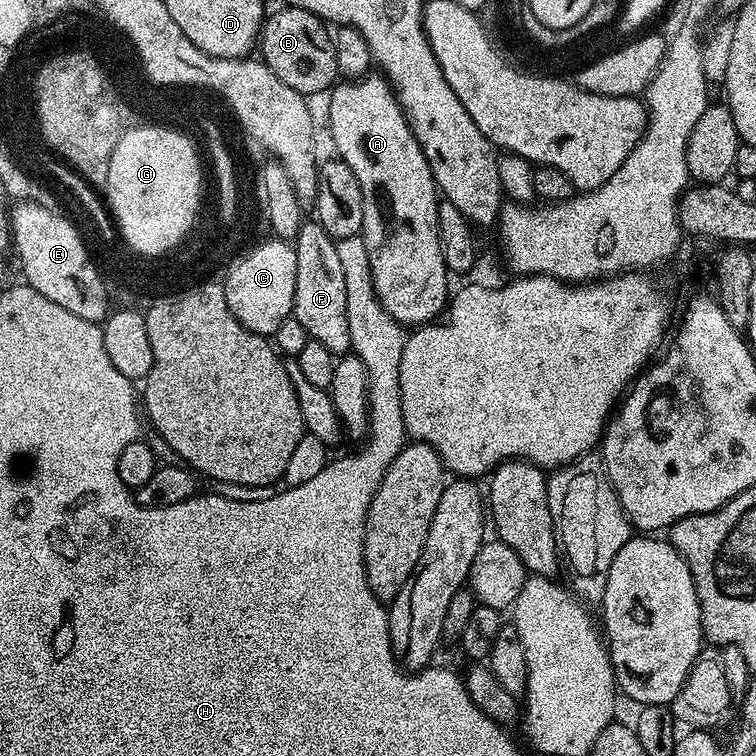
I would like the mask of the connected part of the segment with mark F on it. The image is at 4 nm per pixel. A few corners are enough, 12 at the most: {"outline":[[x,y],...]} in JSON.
{"outline":[[301,223],[292,315],[339,358],[351,349],[336,241]]}

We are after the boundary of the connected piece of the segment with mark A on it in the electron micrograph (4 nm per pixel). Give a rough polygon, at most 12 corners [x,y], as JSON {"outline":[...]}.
{"outline":[[383,74],[328,98],[362,186],[374,294],[399,324],[450,300],[436,179]]}

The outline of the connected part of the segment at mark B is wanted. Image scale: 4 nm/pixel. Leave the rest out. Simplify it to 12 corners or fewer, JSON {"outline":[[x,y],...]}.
{"outline":[[310,10],[264,21],[259,59],[305,98],[338,80],[333,33]]}

